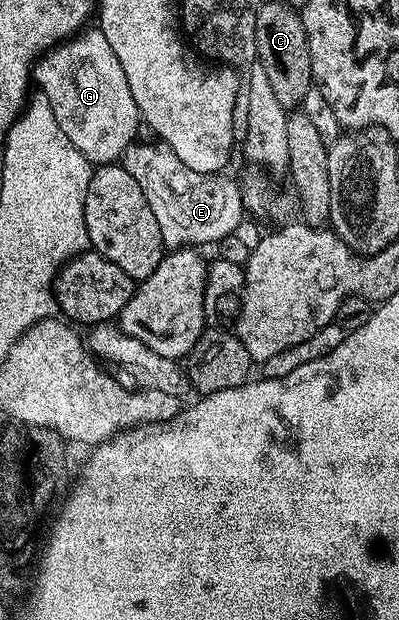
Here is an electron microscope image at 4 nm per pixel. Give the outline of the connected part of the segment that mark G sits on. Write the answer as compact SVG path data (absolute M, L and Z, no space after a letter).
M87 28L75 35L73 38L68 38L67 41L59 43L53 49L47 51L36 61L33 67L33 82L37 87L43 89L45 97L45 105L53 108L53 116L57 116L57 124L61 124L61 132L65 132L65 136L69 136L73 148L77 148L77 152L81 152L87 157L88 162L92 164L115 164L120 161L122 154L129 146L136 141L139 126L141 130L141 115L137 104L133 100L133 92L129 88L129 80L125 76L125 68L121 68L121 60L117 60L117 52L113 52L113 48L109 48L109 40L105 40L105 36L97 28Z

